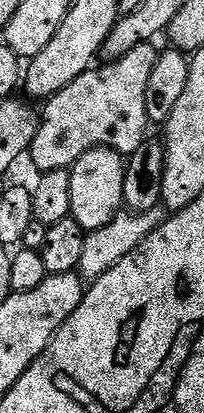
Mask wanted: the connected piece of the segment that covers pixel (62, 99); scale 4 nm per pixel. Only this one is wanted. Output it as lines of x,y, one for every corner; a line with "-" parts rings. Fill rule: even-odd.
153,43
141,44
136,46
136,50
128,50
128,54
124,54
120,59
103,63
103,68
95,66
80,74
80,78
76,78
72,86
64,86
64,90
45,101
40,112
38,133
28,153
29,159
34,159
39,173
61,168
69,170
84,153
93,148
114,148
117,152
129,154
147,140
148,121
144,94
148,94
148,78
152,78
152,66
156,66
160,55
159,49
154,47

